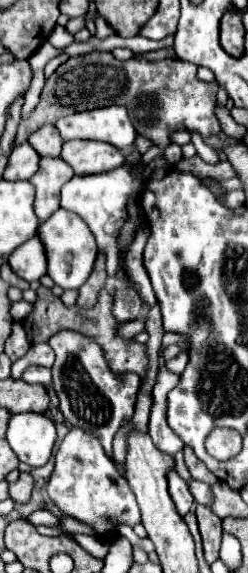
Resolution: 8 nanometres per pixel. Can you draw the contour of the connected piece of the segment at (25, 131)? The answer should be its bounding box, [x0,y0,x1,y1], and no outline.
[16,52,222,148]

